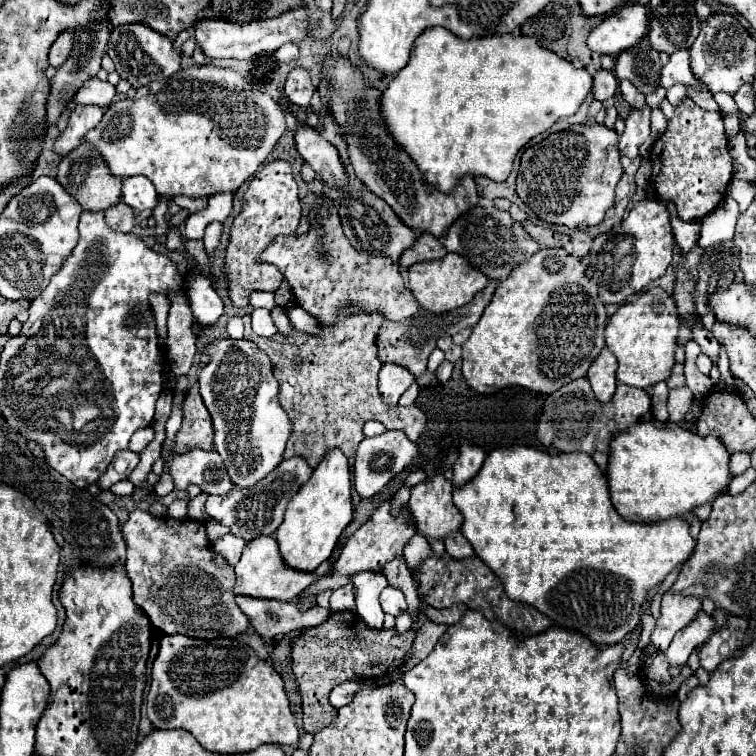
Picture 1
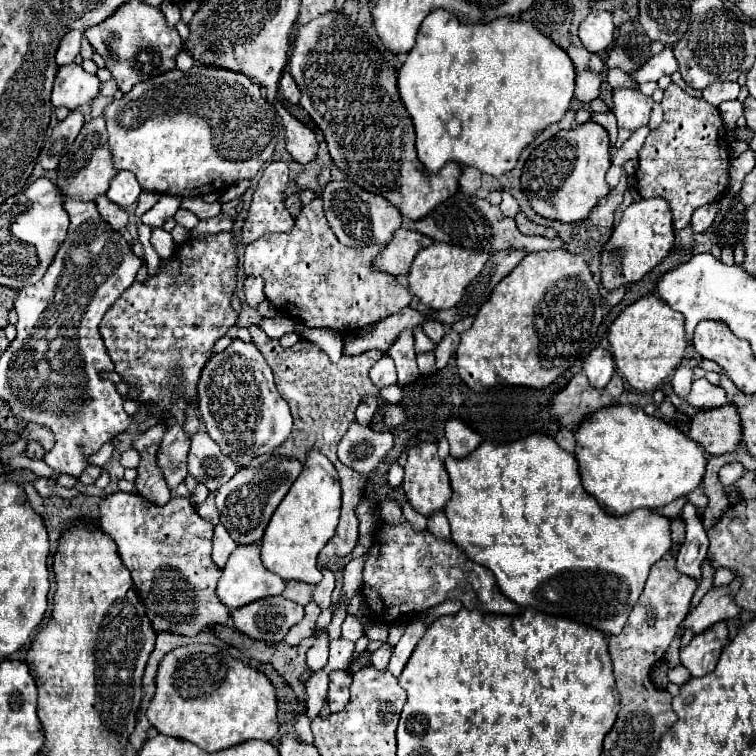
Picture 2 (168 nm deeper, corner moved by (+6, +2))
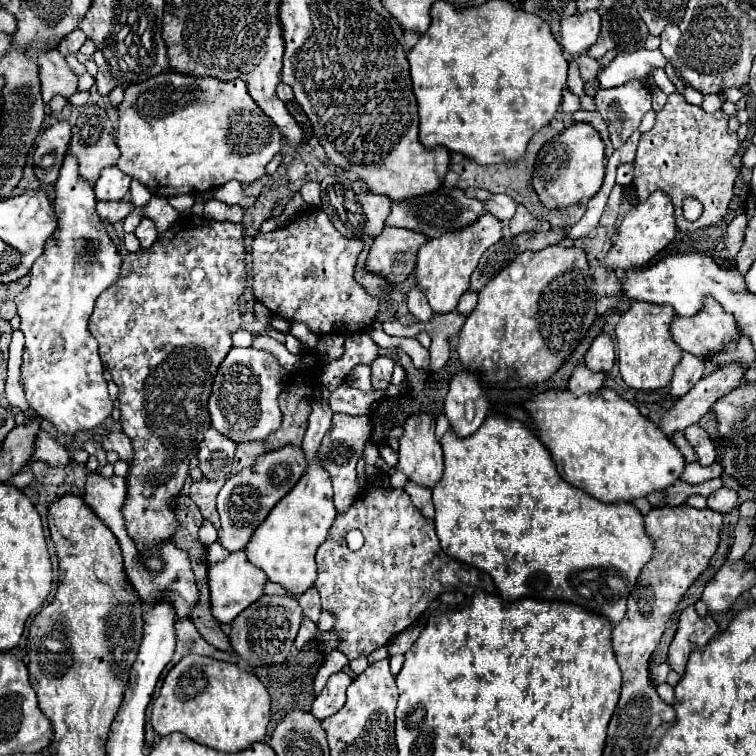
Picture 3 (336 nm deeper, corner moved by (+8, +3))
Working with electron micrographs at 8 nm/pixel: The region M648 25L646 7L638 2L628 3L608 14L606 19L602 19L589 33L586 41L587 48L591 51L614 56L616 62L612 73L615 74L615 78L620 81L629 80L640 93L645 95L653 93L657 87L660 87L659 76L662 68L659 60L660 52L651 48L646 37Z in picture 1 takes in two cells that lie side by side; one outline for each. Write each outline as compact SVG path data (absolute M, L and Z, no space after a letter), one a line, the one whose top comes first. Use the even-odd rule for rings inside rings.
M638 2L634 4L628 3L614 10L612 14L608 14L606 19L602 19L601 22L592 29L587 37L587 48L598 54L612 55L614 57L619 56L622 51L634 47L643 36L646 36L648 25L649 21L646 7L640 5Z
M643 36L634 47L622 51L615 57L615 66L612 73L615 78L629 80L640 93L653 93L659 85L659 76L662 63L659 53L651 48L648 38Z

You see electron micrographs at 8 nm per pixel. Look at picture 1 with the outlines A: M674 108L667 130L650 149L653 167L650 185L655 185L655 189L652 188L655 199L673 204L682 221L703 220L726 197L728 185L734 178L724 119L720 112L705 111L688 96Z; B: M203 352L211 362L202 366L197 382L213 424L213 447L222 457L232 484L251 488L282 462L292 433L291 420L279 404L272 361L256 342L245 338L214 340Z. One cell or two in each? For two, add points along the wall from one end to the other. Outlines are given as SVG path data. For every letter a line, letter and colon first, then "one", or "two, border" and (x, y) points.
A: one
B: one

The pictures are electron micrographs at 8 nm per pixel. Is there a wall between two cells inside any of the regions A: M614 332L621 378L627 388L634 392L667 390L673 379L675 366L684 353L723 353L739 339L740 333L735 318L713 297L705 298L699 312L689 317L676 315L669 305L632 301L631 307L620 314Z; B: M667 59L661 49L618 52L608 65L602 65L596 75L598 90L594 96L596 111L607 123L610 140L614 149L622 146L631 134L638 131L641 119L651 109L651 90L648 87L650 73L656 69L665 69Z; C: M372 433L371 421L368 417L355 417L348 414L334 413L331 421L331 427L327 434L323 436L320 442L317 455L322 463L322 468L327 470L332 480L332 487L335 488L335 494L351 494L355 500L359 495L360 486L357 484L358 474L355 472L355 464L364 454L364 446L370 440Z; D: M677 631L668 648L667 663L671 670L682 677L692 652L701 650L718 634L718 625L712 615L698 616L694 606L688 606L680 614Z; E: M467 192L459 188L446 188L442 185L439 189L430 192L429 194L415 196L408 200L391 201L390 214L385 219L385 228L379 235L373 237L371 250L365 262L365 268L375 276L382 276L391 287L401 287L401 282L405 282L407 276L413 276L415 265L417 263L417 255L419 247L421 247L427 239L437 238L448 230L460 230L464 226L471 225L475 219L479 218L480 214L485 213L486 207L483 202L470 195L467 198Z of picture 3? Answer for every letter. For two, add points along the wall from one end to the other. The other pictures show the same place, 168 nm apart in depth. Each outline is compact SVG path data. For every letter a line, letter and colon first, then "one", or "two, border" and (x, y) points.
A: two, border (676, 315), (670, 322), (670, 336), (684, 352)
B: two, border (646, 81), (644, 79), (629, 79), (614, 87), (598, 89)
C: one
D: one
E: two, border (385, 225), (413, 229), (423, 233), (428, 238)

